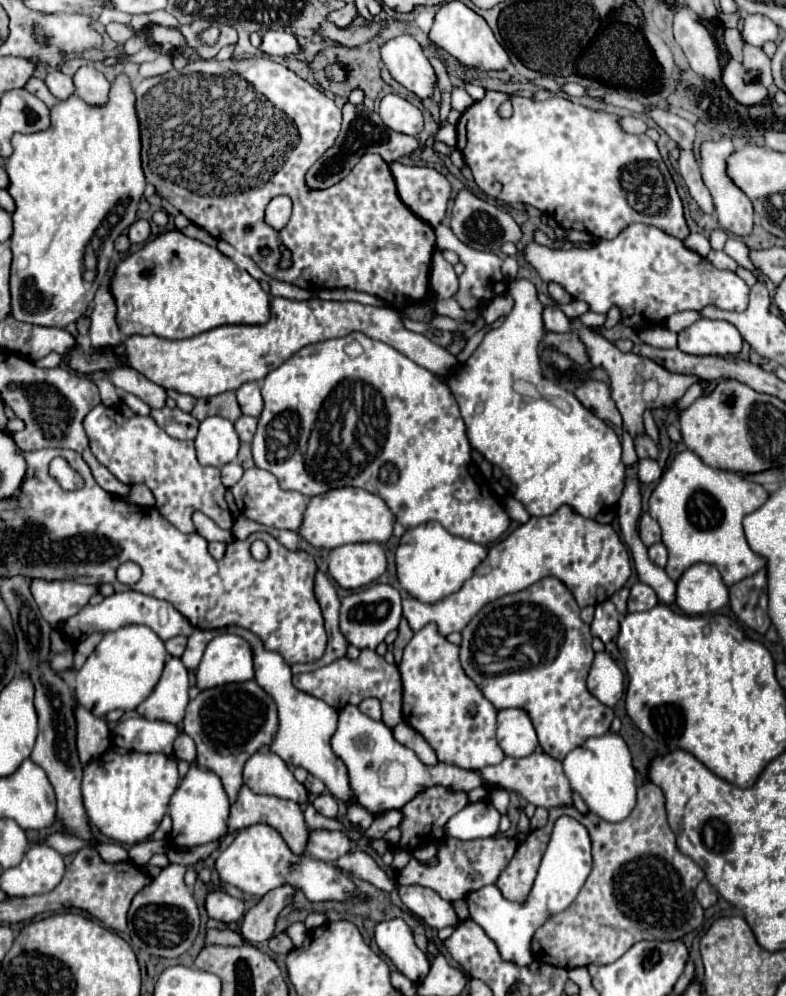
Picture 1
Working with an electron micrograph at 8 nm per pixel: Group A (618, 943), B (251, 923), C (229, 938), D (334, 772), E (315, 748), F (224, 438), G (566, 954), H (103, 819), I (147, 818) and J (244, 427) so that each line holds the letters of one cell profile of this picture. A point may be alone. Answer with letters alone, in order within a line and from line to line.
A G
B
C
D E
F
H I
J

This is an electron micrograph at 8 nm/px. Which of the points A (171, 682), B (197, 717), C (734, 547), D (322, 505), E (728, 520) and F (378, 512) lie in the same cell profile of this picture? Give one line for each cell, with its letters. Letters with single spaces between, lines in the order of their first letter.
A
B
C E
D F

